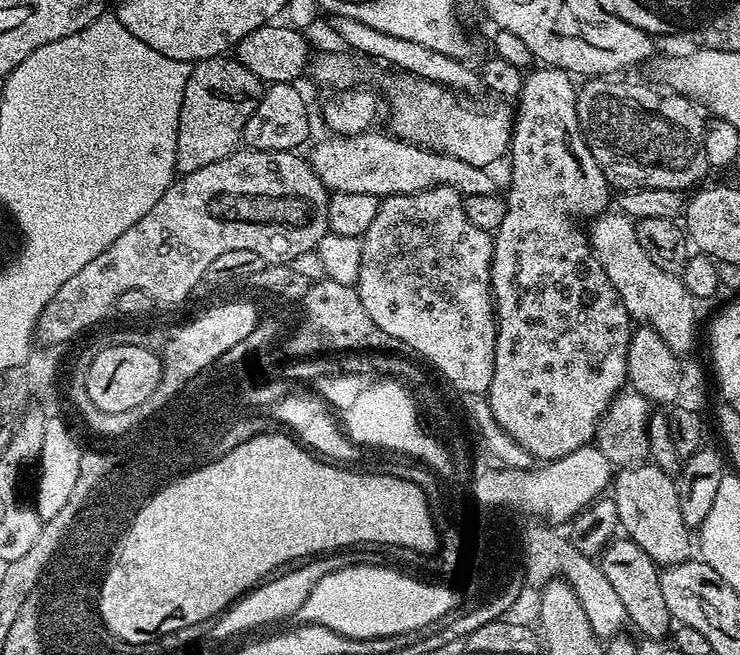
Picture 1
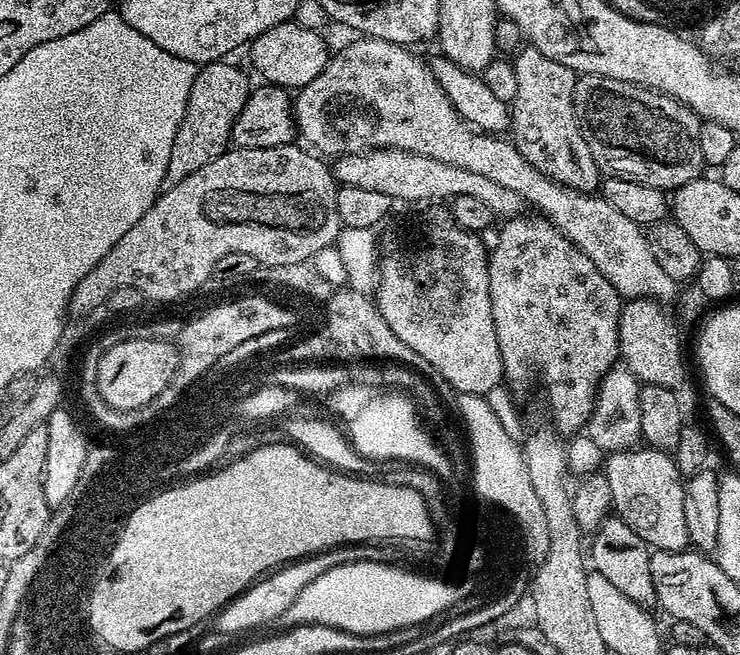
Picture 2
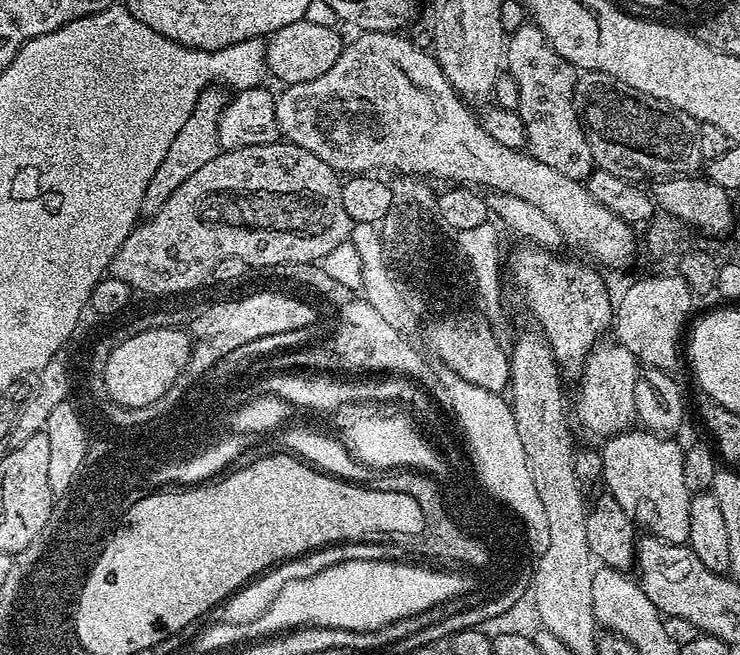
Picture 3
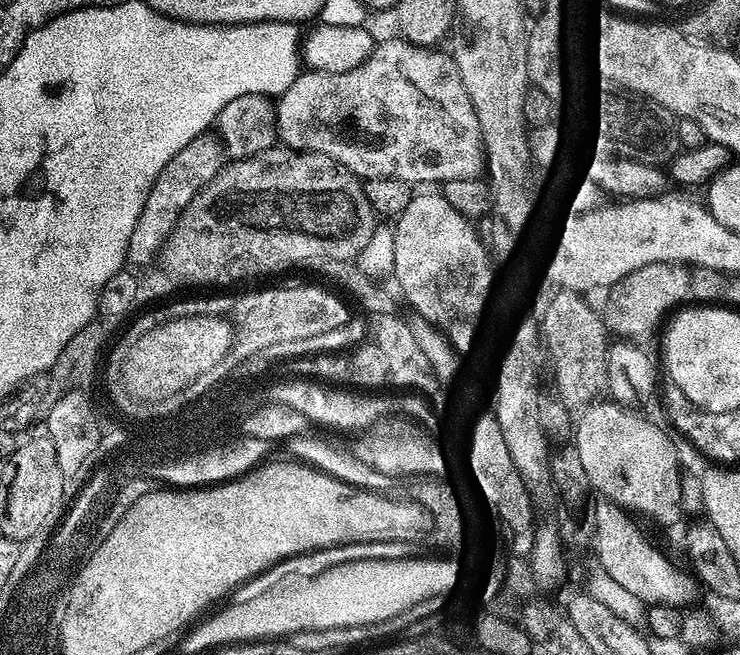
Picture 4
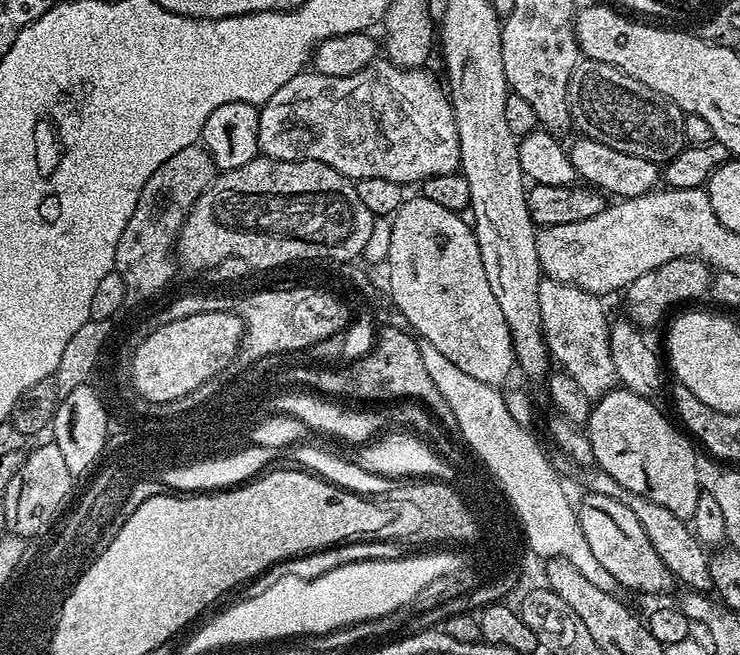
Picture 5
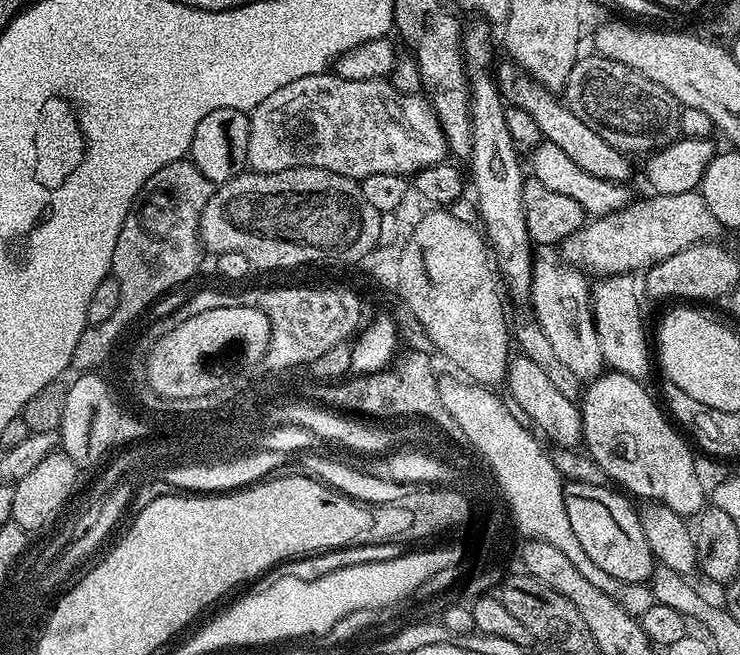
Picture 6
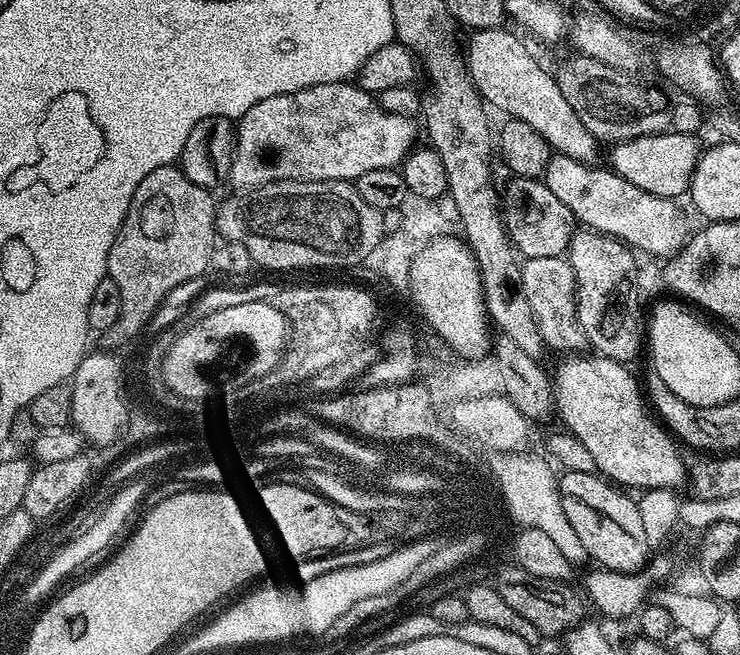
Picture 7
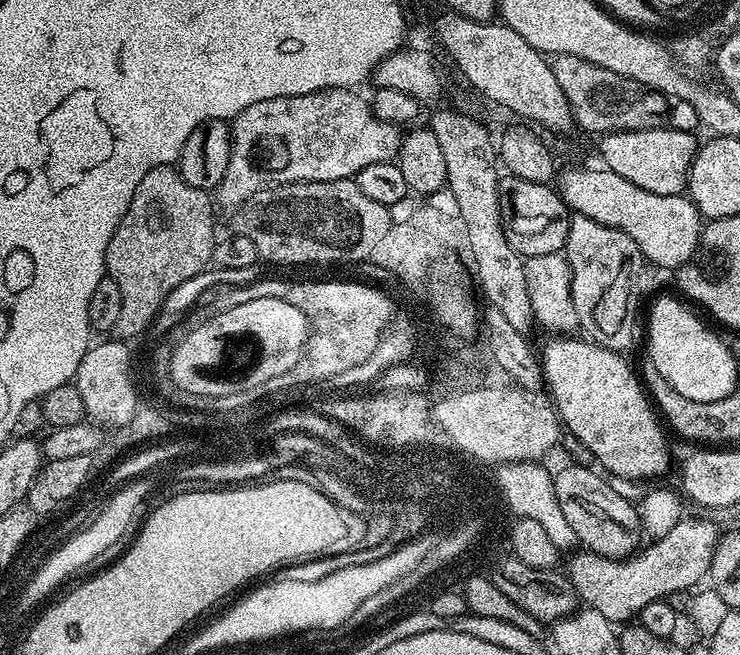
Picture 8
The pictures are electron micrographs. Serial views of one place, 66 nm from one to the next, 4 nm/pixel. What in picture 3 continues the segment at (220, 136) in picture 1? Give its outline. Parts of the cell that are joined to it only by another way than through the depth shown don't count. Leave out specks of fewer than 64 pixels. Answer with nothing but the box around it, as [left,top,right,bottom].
[142,86,226,217]

